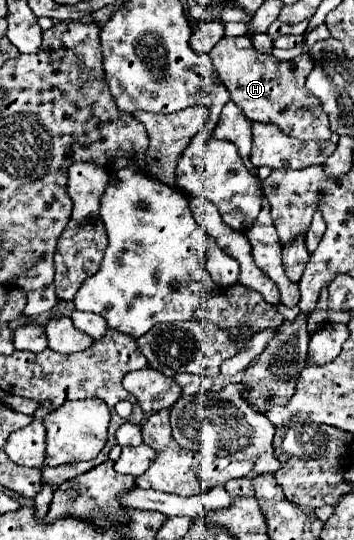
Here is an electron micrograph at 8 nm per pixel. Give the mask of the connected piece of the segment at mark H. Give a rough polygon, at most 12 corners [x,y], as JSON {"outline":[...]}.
{"outline":[[223,37],[213,67],[245,117],[301,141],[331,129],[305,79],[313,59],[279,61]]}

